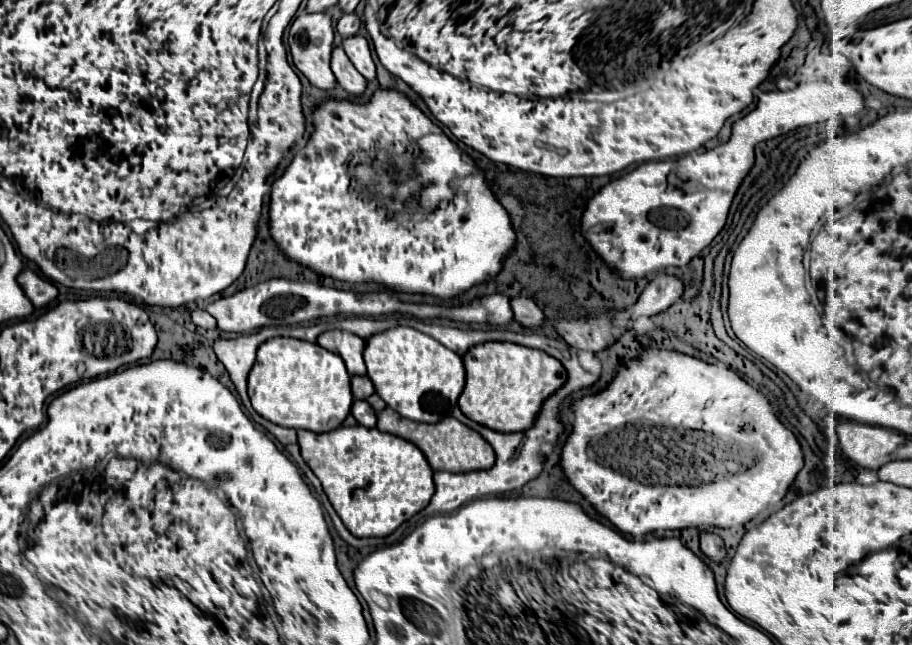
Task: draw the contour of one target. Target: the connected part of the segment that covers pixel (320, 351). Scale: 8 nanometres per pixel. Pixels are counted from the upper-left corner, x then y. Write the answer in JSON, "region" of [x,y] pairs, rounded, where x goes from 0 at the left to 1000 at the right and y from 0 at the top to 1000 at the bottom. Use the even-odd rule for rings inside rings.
{"region":[[[299,524],[282,540],[282,558],[273,577],[273,617],[291,651],[304,660],[363,670],[380,648],[387,614],[378,561],[350,533],[326,524]]]}

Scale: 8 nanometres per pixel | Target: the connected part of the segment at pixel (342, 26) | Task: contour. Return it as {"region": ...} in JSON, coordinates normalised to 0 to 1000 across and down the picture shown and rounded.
{"region":[[[387,19],[385,22],[376,22],[376,28],[370,34],[370,50],[374,53],[376,62],[389,56],[394,50],[394,43],[396,43],[396,31]]]}

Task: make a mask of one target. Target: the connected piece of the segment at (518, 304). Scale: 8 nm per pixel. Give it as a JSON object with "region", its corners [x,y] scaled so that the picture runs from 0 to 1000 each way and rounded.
{"region":[[[571,459],[560,462],[560,481],[563,481],[565,496],[578,509],[589,509],[595,496],[595,484],[580,462],[571,462]]]}

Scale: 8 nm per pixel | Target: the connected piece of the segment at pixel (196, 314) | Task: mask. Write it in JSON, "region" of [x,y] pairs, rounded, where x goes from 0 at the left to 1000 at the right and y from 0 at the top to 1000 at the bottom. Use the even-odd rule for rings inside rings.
{"region":[[[212,481],[209,484],[209,496],[216,502],[216,505],[220,505],[220,509],[236,509],[238,502],[236,502],[236,493],[229,487],[229,484],[225,484],[225,481]]]}

